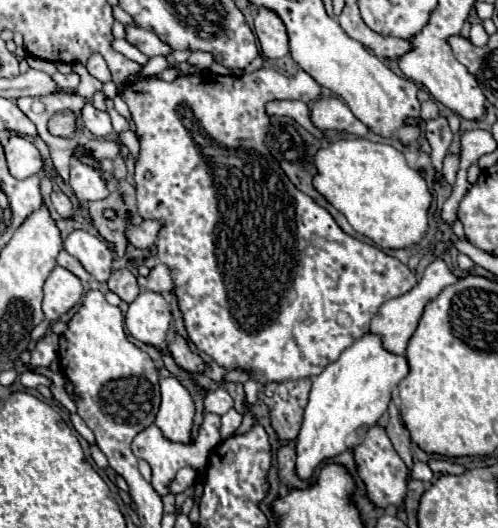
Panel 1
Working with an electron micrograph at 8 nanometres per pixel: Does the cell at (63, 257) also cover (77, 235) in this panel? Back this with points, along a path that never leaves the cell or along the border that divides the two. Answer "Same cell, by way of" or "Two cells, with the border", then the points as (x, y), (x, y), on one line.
Two cells, with the border (63, 249), (80, 261), (80, 264), (93, 276), (93, 280)

